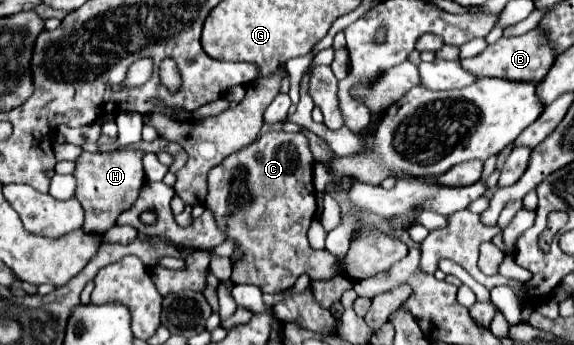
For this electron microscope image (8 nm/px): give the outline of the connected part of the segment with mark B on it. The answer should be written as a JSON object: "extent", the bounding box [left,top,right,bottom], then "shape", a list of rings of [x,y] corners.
{"extent":[461,30,555,82],"shape":[[[535,30],[515,36],[515,38],[499,38],[495,44],[489,44],[481,54],[473,58],[463,58],[461,68],[473,76],[493,76],[493,78],[503,78],[511,82],[539,82],[547,70],[551,68],[555,56],[551,56],[551,48],[543,48],[539,44],[539,36],[535,36]]]}

